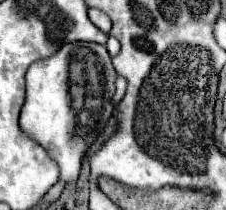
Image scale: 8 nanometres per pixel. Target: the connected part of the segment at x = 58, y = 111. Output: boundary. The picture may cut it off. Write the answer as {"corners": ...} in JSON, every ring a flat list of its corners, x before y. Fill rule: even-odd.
{"corners":[[86,41,66,43,56,55,32,63,26,73,26,103,20,113,20,129,58,163,64,193,74,189,84,155,114,113,114,81,116,71,106,47],[74,91,84,93,84,109,74,107]]}

